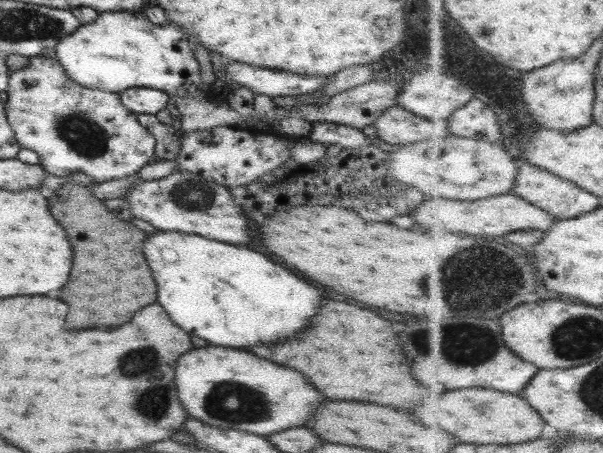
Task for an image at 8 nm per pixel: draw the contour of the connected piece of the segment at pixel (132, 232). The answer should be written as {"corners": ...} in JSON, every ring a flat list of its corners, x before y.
{"corners":[[67,182,53,193,51,209,57,211,51,215,67,233,73,251,69,281,61,287,61,297,69,307,65,329,89,329,95,325,119,325,129,321,137,309,155,301,151,271,141,257,141,241,147,233,117,219,105,209,103,201,93,197,88,187,81,184]]}

